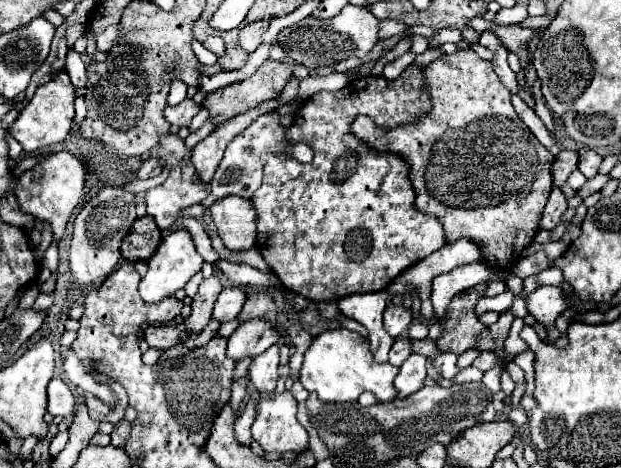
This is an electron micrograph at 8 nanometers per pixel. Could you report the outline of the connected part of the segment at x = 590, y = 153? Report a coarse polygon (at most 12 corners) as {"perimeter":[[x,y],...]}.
{"perimeter":[[578,150],[578,170],[586,178],[598,174],[602,158],[594,150]]}

